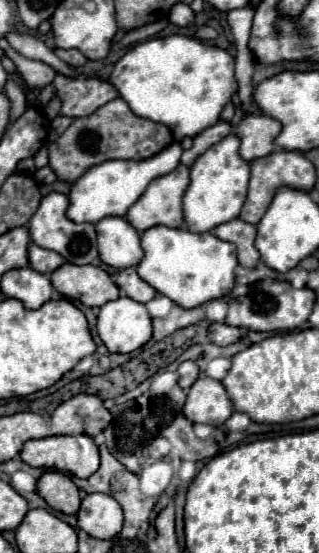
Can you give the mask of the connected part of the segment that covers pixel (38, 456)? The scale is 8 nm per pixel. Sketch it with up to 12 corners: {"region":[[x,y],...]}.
{"region":[[90,435],[26,441],[32,467],[74,477],[98,471],[99,448]]}

